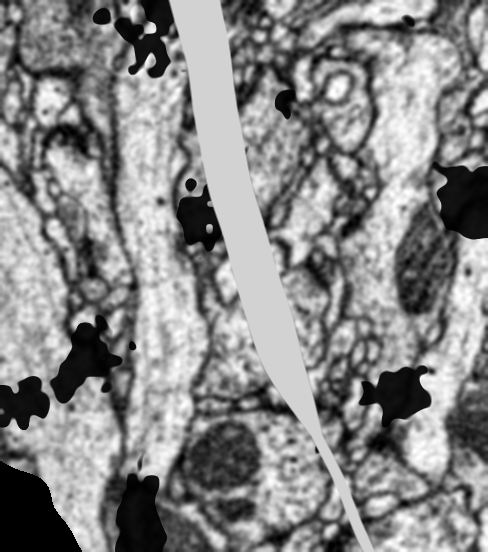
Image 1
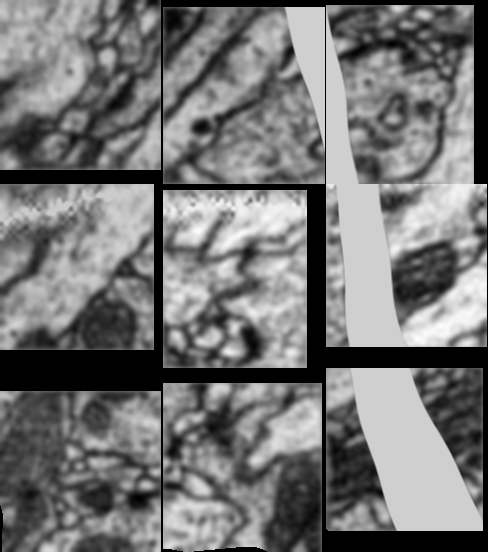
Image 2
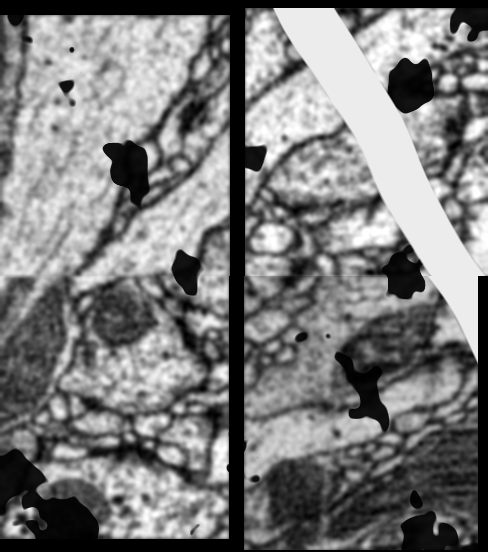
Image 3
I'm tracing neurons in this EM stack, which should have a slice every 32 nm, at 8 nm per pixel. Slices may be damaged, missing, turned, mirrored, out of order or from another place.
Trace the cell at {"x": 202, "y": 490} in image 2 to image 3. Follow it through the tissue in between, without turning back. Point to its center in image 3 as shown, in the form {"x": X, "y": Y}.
{"x": 171, "y": 455}

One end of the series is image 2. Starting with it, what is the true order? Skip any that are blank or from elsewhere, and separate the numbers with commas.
2, 1, 3

